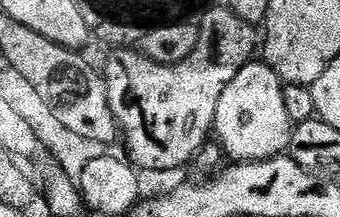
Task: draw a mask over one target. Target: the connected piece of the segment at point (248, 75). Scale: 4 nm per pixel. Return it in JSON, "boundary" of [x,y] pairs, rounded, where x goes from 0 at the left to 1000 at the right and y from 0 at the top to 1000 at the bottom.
{"boundary":[[[738,286],[715,304],[715,323],[703,323],[679,378],[668,378],[668,415],[656,415],[656,452],[644,452],[644,488],[632,507],[626,608],[635,659],[676,742],[744,756],[756,737],[806,737],[812,719],[847,705],[865,585],[862,548],[844,525],[838,406],[826,359],[812,350],[788,295]]]}

